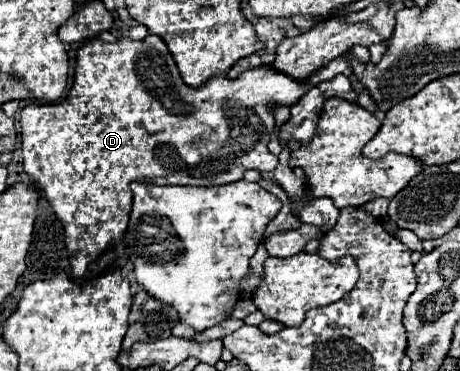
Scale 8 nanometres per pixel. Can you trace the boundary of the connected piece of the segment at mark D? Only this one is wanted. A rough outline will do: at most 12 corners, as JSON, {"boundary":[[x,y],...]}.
{"boundary":[[157,35],[77,51],[67,99],[21,109],[23,167],[83,277],[133,181],[275,169],[269,65],[183,83]]}

